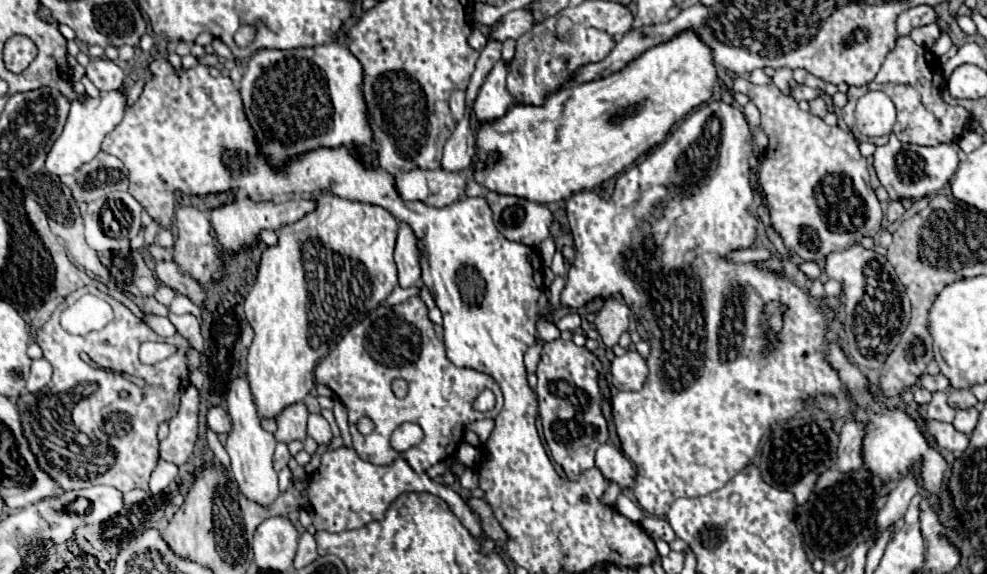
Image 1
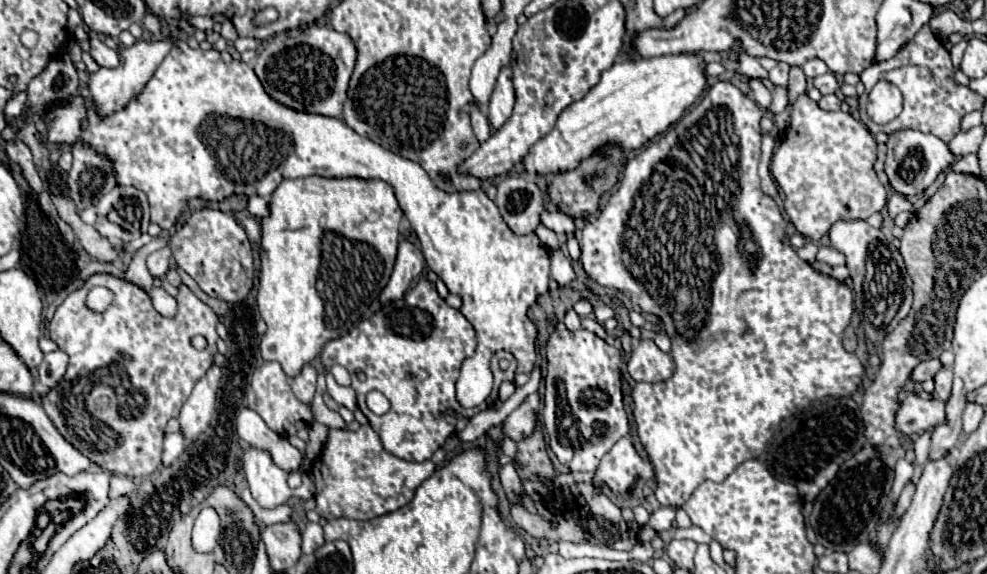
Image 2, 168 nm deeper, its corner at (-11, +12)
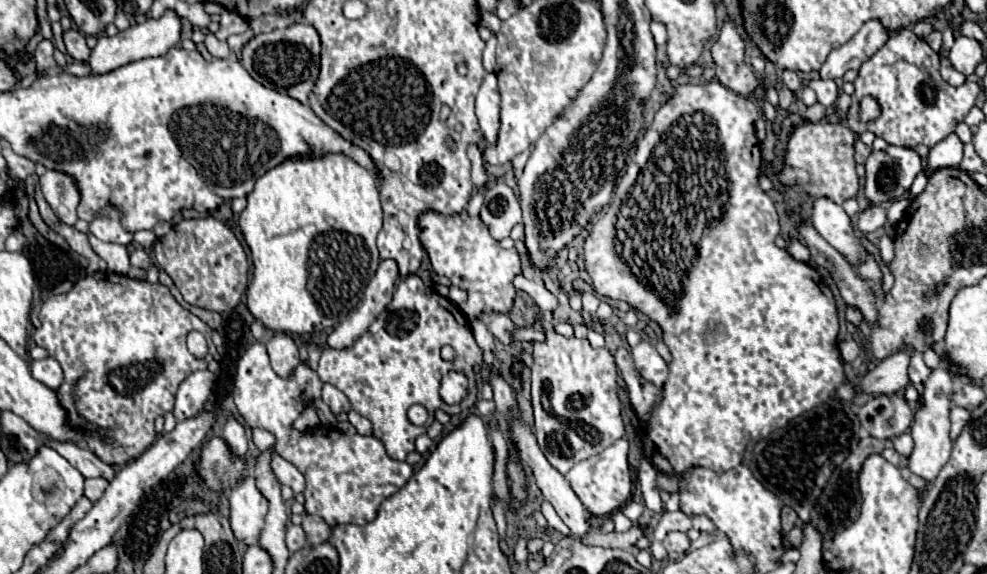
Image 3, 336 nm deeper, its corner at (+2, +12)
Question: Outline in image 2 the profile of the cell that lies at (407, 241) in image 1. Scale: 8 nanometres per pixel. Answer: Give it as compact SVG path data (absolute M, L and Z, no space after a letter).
M401 238L395 270L391 274L389 284L381 292L381 302L399 300L405 294L405 290L411 286L411 282L423 276L423 270L425 270L425 258L419 246L411 244L407 238Z

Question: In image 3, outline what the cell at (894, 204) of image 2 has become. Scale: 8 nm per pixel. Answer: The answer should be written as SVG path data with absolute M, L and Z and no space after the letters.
M870 206L858 216L858 230L868 234L886 224L886 210L882 206Z

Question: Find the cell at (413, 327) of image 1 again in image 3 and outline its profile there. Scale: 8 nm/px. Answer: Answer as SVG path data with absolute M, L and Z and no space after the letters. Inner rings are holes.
M412 274L412 276L408 276L408 280L404 278L396 284L394 298L388 304L388 308L376 318L376 322L370 326L370 330L358 338L358 342L352 348L332 350L332 348L324 346L316 372L322 378L322 382L328 382L328 384L336 386L338 390L342 390L348 396L352 408L372 422L372 434L378 440L382 440L388 456L394 460L404 460L414 450L414 440L420 434L426 434L428 426L434 422L434 410L442 408L444 412L454 416L454 414L460 414L475 405L478 400L480 364L482 364L482 350L478 348L478 344L472 336L470 322L462 314L462 310L456 304L452 304L448 298L440 296L434 288L428 288L418 274ZM444 344L448 344L456 350L458 358L454 362L444 362L440 358L440 348ZM450 370L462 372L468 378L467 397L460 404L454 404L454 406L448 406L440 398L442 376ZM412 404L422 404L428 410L428 420L424 426L414 426L408 420L406 412Z

